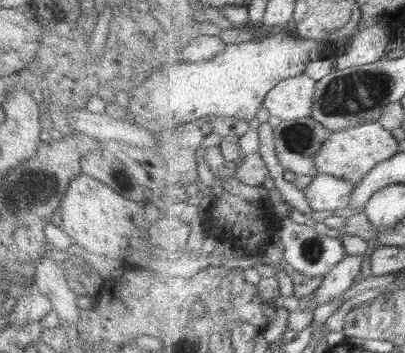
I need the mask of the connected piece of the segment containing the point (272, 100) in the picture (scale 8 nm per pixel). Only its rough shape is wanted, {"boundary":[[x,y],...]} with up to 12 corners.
{"boundary":[[283,80],[263,106],[282,121],[310,117],[317,81]]}

